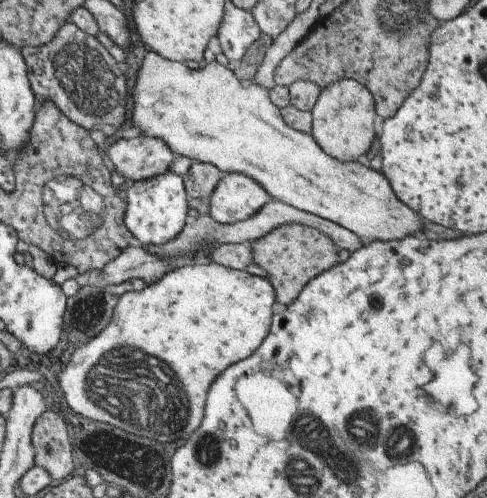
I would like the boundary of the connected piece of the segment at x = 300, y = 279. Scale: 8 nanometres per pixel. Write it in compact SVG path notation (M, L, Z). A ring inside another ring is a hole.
M299 223L278 226L251 243L253 264L268 273L266 278L275 292L275 302L288 306L309 281L338 264L337 251L327 235Z

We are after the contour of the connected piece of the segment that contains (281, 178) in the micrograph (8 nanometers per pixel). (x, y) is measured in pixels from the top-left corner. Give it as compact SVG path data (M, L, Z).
M148 50L146 57L140 64L138 74L136 74L136 80L134 84L134 90L132 90L132 98L134 99L134 108L132 108L132 126L140 128L143 136L162 138L166 145L170 146L170 150L177 156L188 156L188 158L194 158L200 163L208 163L212 166L216 166L222 173L239 173L244 174L246 177L253 179L260 187L263 188L267 194L279 202L299 209L300 211L314 214L322 219L330 220L353 234L356 234L360 240L365 242L370 241L392 241L393 239L402 239L407 235L413 233L422 233L424 219L413 212L408 206L405 206L392 191L388 180L376 170L372 170L370 167L366 167L357 161L343 162L333 158L331 155L326 154L324 150L320 149L320 146L314 141L314 138L310 133L302 133L295 130L291 125L288 125L281 114L281 110L278 109L269 98L269 90L257 83L242 84L240 80L233 74L232 68L229 66L223 66L220 63L213 62L204 66L202 69L190 69L185 63L178 61L168 60L160 54L156 54L154 51Z

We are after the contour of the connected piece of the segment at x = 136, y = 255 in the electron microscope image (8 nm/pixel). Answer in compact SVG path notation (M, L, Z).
M130 247L122 250L104 270L100 270L100 286L120 284L130 279L144 280L147 285L158 282L164 274L176 268L170 266L170 260L162 260L150 254L145 247Z

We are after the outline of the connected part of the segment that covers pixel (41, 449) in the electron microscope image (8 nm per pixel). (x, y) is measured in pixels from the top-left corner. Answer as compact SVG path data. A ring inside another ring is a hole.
M44 412L34 423L32 446L36 450L36 464L48 470L52 479L62 481L72 474L75 459L66 422L58 412Z

